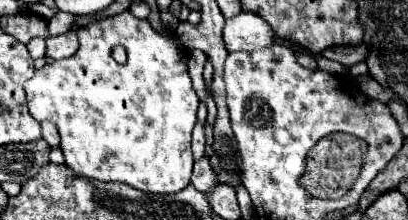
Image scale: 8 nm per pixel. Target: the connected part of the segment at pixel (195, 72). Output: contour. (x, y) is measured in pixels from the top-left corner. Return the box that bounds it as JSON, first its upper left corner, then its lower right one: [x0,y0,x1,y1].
[189,49,217,123]

